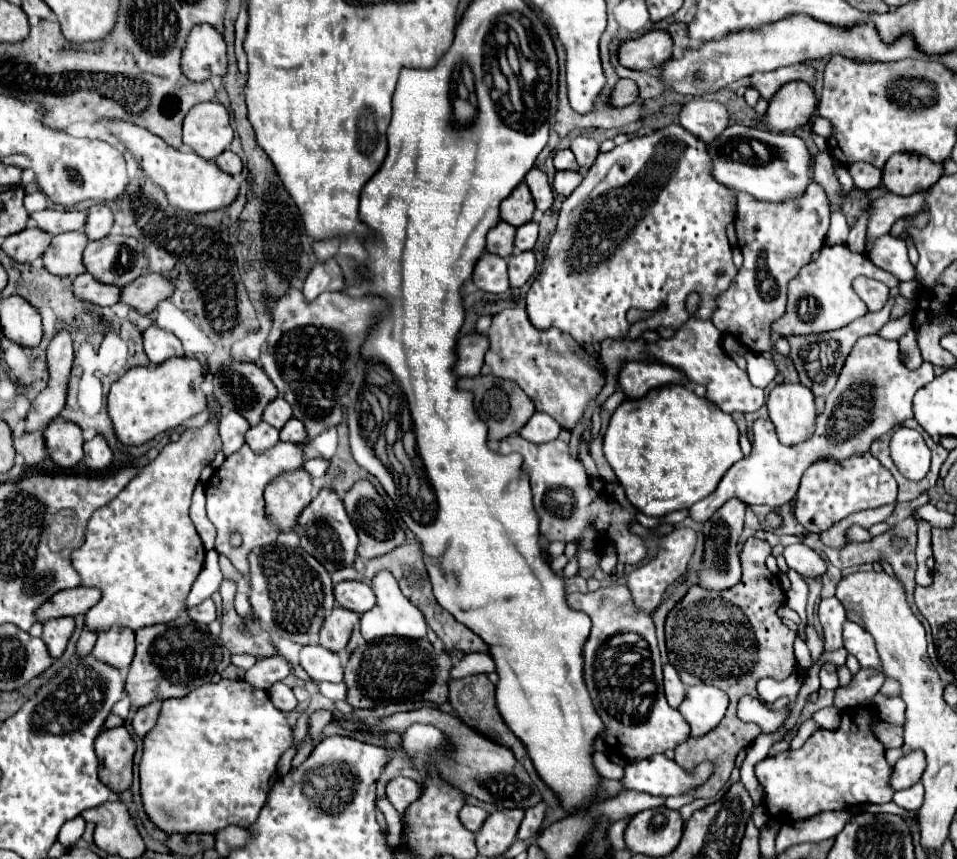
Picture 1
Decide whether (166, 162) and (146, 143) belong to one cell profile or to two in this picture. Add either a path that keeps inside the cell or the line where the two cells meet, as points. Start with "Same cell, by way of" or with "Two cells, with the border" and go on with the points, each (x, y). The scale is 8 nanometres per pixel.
Same cell, by way of (151, 150)

